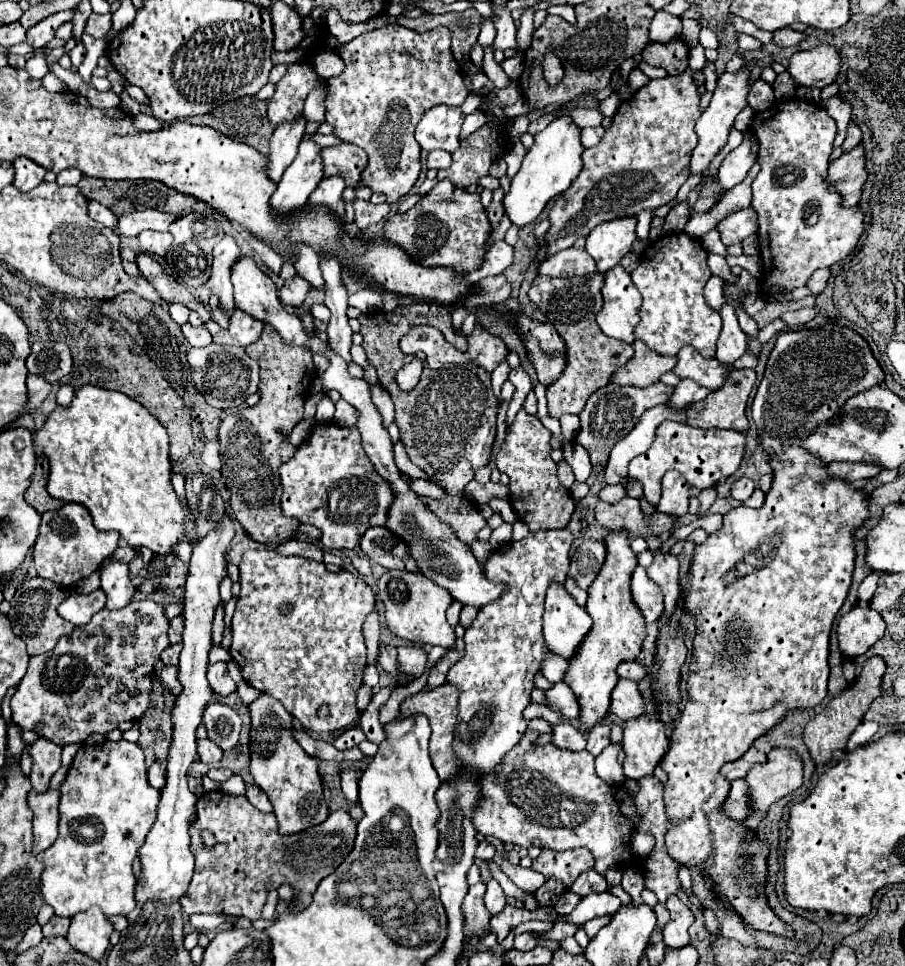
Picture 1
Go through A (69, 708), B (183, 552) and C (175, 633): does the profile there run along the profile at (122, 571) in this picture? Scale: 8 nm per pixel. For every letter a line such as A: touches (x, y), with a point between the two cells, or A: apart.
A: touches (117, 609)
B: apart
C: apart

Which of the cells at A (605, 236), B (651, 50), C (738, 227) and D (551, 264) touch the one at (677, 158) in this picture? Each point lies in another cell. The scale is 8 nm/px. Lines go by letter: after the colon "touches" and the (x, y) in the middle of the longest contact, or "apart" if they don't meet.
A: touches (609, 220)
B: touches (685, 69)
C: apart
D: touches (559, 251)

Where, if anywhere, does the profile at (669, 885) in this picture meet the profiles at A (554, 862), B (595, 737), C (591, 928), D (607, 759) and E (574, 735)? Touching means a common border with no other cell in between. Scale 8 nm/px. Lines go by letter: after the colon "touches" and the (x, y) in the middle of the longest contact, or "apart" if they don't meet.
A: touches (573, 848)
B: touches (589, 752)
C: apart
D: touches (601, 777)
E: touches (565, 748)

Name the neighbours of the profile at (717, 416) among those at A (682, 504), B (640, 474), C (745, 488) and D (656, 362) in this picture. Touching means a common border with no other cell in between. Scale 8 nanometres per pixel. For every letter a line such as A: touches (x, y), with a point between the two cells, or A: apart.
A: apart
B: touches (714, 427)
C: apart
D: apart

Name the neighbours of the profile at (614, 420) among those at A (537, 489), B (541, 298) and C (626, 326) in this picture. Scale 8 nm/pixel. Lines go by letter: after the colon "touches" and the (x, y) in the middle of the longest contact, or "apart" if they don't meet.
A: apart
B: touches (590, 395)
C: apart

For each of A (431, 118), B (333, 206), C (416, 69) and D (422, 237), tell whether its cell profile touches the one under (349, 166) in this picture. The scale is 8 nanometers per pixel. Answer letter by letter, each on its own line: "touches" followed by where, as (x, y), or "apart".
A: apart
B: touches (337, 176)
C: touches (364, 151)
D: apart

